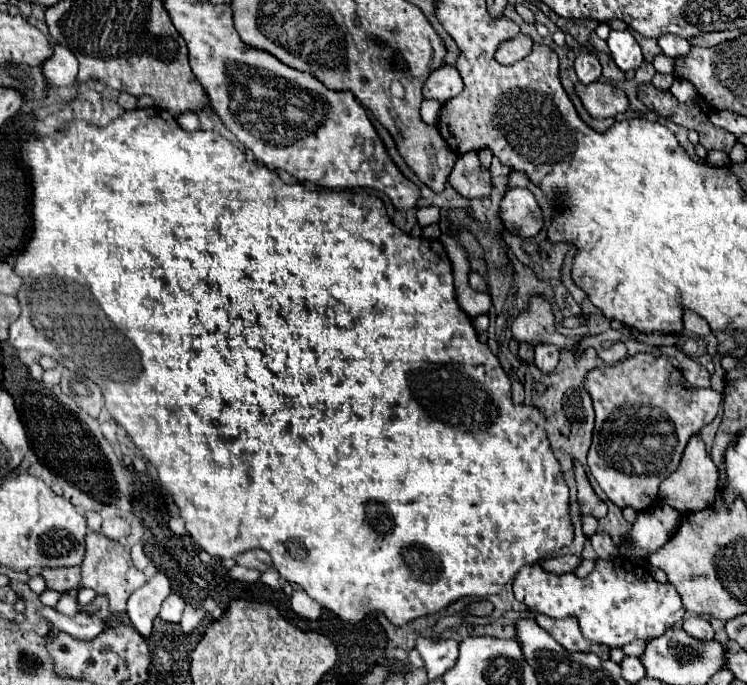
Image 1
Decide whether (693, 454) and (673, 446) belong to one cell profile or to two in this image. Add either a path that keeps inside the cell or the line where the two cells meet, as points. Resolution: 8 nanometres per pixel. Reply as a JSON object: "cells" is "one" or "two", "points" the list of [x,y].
{"cells":"two","points":[[660,503],[658,495],[660,483],[678,468],[688,441],[696,434]]}

